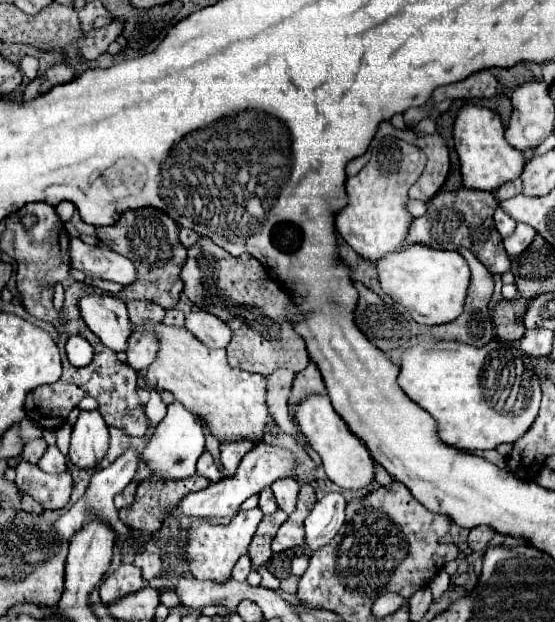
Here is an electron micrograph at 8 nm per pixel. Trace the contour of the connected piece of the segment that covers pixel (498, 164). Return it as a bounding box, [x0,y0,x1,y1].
[454,104,524,192]

